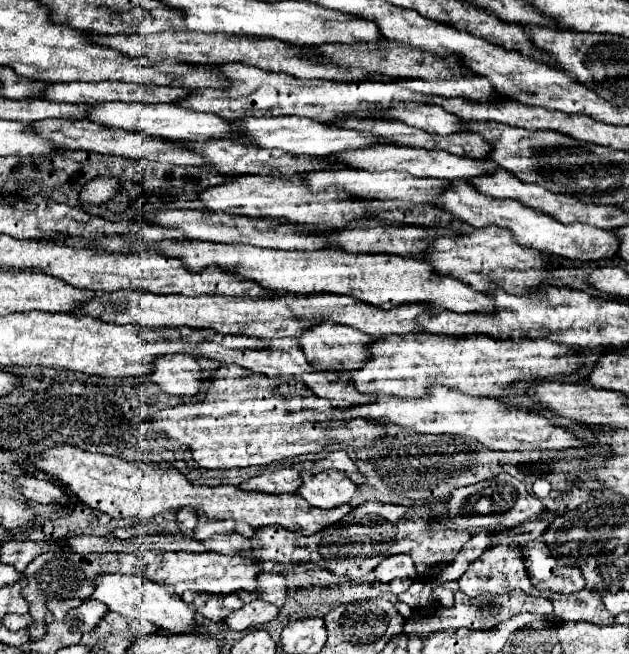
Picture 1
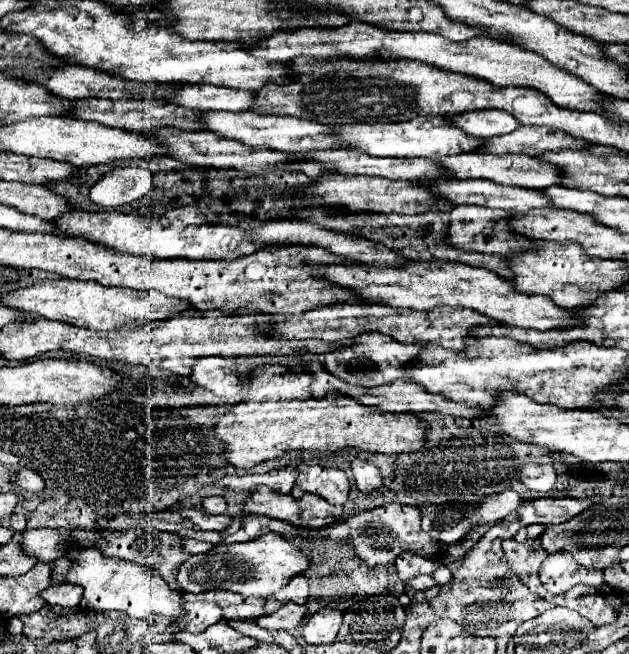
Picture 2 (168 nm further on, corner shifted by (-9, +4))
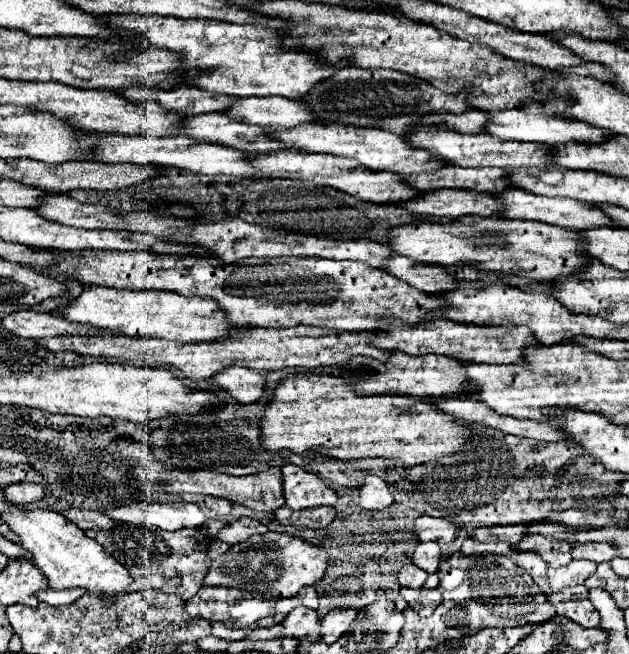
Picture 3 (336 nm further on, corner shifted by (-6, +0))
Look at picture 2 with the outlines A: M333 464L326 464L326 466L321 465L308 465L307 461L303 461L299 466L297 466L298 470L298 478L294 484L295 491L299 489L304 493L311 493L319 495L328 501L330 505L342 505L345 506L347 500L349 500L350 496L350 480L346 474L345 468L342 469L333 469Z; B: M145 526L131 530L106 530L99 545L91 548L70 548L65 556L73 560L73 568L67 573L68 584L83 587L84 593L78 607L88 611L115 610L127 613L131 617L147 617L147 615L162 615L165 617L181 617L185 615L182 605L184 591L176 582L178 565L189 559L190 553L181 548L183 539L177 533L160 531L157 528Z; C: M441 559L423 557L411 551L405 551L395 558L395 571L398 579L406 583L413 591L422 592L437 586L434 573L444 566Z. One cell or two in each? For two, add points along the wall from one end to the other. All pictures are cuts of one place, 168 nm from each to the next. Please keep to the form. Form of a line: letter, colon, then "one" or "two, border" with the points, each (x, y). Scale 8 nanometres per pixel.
A: one
B: two, border (98, 546), (103, 555), (120, 557), (131, 562), (151, 566), (172, 587), (178, 589)
C: two, border (433, 576), (420, 573), (405, 582)

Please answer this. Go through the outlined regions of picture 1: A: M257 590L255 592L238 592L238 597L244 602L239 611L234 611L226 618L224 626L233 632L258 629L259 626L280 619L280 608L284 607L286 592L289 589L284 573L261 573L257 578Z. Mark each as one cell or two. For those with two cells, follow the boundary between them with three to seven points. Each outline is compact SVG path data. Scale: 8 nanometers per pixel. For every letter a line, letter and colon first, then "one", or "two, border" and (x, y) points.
A: two, border (244, 603), (250, 602), (255, 598), (262, 598), (271, 602), (279, 609)

